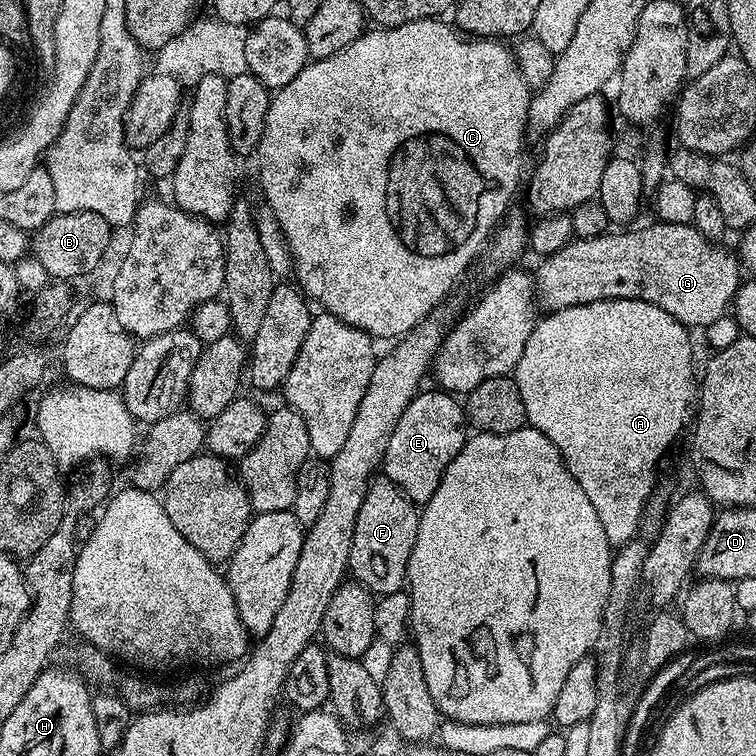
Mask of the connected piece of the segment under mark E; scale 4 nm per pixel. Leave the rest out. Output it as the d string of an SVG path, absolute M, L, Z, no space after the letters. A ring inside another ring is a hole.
M420 391L410 406L406 406L402 418L398 418L398 426L394 426L390 442L386 442L382 465L383 475L398 485L418 506L430 502L434 490L438 490L442 482L442 474L448 469L448 464L454 462L470 435L466 427L465 405L461 401L459 404L453 393L435 391Z

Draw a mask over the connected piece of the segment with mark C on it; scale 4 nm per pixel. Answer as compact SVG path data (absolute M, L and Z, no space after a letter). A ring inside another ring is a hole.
M433 18L406 22L393 28L373 27L338 54L312 60L292 81L286 82L286 86L275 89L268 102L258 149L260 188L268 203L265 204L267 211L276 217L276 226L288 244L295 283L309 301L317 300L323 311L373 338L404 336L415 324L441 307L444 295L459 282L460 275L471 266L480 247L482 252L494 229L513 207L512 199L516 196L520 171L524 168L524 136L533 93L519 70L513 49L496 38L473 38L444 22Z

